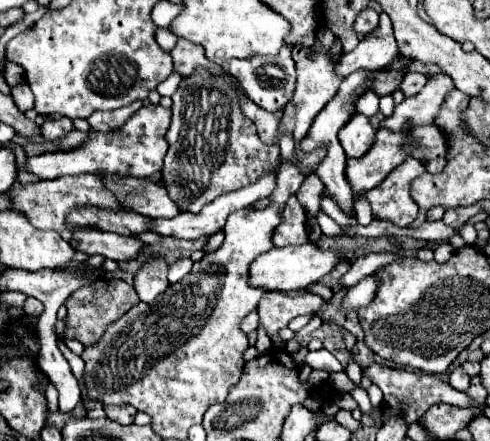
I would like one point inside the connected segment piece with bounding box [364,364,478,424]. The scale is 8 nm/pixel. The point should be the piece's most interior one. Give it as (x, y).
(409, 394)

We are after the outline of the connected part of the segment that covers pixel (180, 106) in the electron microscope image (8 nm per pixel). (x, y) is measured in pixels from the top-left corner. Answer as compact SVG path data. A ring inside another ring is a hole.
M196 68L190 76L182 78L178 90L172 94L172 124L166 132L168 152L164 156L162 166L162 182L168 196L176 202L182 212L200 212L202 206L218 198L220 194L238 190L240 186L248 186L260 178L260 174L268 172L274 162L278 162L278 146L264 144L258 138L254 122L250 122L240 108L240 98L236 88L226 82L224 74L212 74L206 68Z

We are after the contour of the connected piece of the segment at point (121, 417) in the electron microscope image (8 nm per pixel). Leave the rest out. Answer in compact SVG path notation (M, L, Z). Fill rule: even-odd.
M106 406L106 416L110 420L116 420L118 424L132 424L134 422L134 416L136 416L136 408L132 406Z

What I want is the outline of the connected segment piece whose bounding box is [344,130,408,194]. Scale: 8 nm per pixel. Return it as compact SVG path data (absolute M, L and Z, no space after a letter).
M378 130L376 142L368 150L368 154L364 154L364 158L352 158L346 162L344 176L352 186L354 194L376 188L400 162L408 158L408 154L404 154L402 148L406 132L408 130Z

